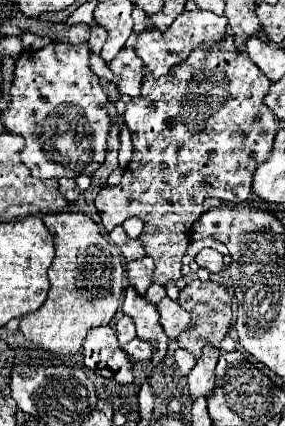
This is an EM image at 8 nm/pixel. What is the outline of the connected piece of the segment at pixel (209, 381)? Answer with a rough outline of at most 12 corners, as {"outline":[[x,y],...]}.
{"outline":[[203,347],[189,371],[191,397],[207,397],[215,387],[219,349]]}

